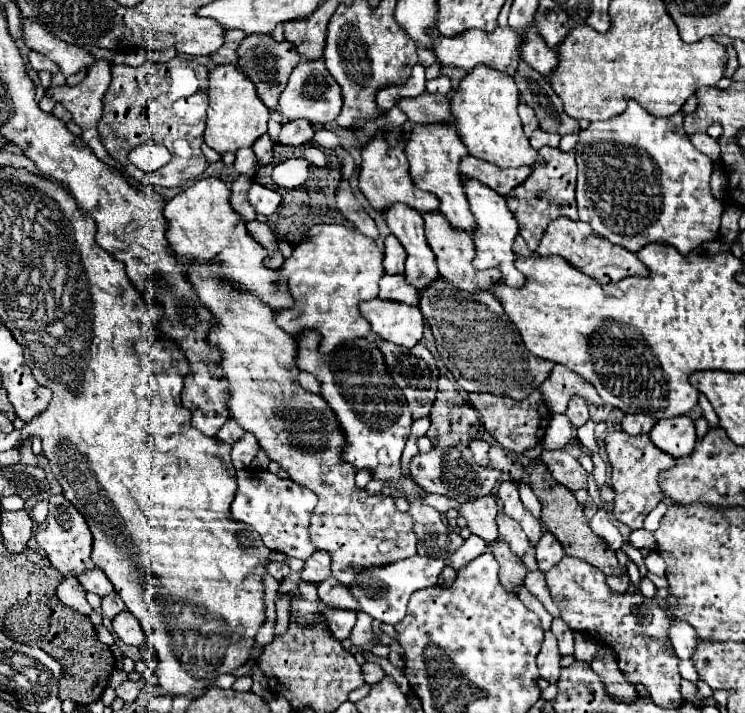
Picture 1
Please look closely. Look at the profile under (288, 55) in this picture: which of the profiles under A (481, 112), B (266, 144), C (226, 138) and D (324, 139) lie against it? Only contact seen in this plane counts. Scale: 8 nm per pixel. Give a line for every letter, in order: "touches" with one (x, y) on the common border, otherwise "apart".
A: apart
B: apart
C: touches (254, 86)
D: apart

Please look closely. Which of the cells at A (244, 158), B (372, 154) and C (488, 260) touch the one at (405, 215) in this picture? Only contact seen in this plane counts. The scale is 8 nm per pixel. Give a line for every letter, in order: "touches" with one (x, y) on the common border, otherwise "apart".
A: apart
B: touches (404, 204)
C: apart

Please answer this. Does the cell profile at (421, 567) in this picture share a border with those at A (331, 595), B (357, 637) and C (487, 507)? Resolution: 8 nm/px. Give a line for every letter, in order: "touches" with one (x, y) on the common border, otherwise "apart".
A: touches (354, 598)
B: touches (367, 613)
C: apart

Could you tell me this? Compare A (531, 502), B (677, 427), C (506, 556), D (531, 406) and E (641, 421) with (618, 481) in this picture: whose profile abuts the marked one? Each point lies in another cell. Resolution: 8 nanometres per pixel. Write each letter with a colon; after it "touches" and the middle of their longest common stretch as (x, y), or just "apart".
A: apart
B: touches (659, 448)
C: apart
D: apart
E: touches (634, 435)

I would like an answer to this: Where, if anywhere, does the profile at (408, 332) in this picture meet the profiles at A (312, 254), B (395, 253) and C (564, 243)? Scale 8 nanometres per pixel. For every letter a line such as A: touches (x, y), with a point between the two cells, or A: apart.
A: touches (364, 316)
B: apart
C: apart

